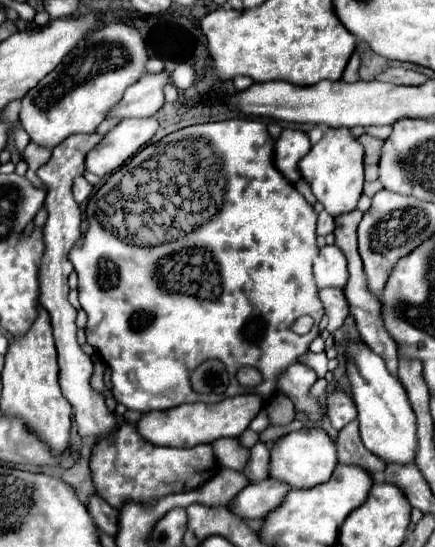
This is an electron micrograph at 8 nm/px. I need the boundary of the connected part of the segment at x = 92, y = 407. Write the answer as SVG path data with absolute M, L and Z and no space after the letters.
M96 132L94 134L68 136L64 142L60 142L52 150L52 158L44 166L38 168L38 178L48 186L48 196L46 196L48 220L46 220L46 226L44 226L46 252L42 256L42 266L40 266L40 304L50 314L50 322L52 322L52 328L54 328L54 340L56 340L58 364L60 364L62 394L68 398L68 402L74 408L74 420L78 424L78 434L80 436L104 438L114 430L116 418L106 408L104 396L90 386L94 364L76 340L76 332L78 332L76 308L68 302L68 290L70 290L68 288L68 276L74 270L74 266L68 260L68 252L80 240L80 222L82 222L80 208L78 208L78 204L72 196L72 182L74 182L76 176L80 176L84 172L86 152L92 146L96 146L100 140L102 140L102 136L96 134Z

